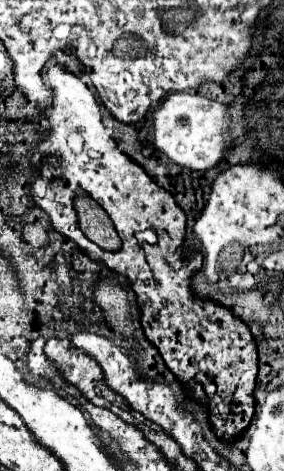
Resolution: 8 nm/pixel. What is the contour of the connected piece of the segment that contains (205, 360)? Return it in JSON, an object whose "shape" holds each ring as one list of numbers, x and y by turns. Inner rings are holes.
{"shape":[[59,63,48,69,46,78,55,92,55,104,47,113,51,116,51,134,37,148,49,148,49,156,43,154,43,158,51,160,43,168,43,174,35,174,35,188,31,188,35,204,49,214,53,228,77,242,79,248,85,248,89,258,127,278,137,296,141,312,139,322,145,338,159,350,167,368,189,390,189,394,209,408,211,428,217,438,227,442,239,438,255,414,253,388,257,378,257,344,253,334,227,306,193,296,191,276,201,270,203,256,201,252,195,252,189,258,183,254,187,226,185,212,167,190,157,186,141,166,133,164,123,152,119,152,115,140,107,136,101,122,105,109,97,102,92,84,67,72],[67,190,85,190,85,194,109,214,123,240,123,246,117,252,101,250,79,228,71,232,71,226,79,222,73,196,67,194],[147,228,157,232,159,244,141,248,135,240,135,232],[197,372,205,372,213,378,217,384,213,396,207,396,203,386,197,384]]}

